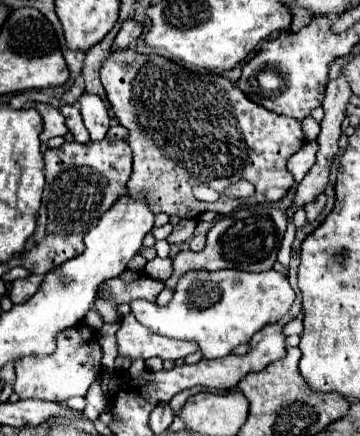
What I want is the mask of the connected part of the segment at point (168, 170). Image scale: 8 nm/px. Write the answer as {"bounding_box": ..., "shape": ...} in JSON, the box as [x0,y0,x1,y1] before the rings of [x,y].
{"bounding_box":[100,50,306,218],"shape":[[[136,50],[110,52],[108,60],[104,62],[104,66],[102,66],[102,70],[100,70],[100,76],[102,76],[102,86],[104,86],[104,90],[106,90],[108,102],[110,102],[112,110],[114,110],[118,122],[120,122],[120,124],[128,130],[128,134],[130,134],[128,142],[130,142],[130,148],[132,148],[132,152],[134,152],[134,170],[132,170],[132,176],[130,176],[130,180],[128,180],[128,184],[126,184],[126,190],[128,190],[128,194],[130,194],[132,198],[136,198],[136,200],[140,200],[140,202],[146,202],[148,208],[150,208],[154,214],[164,212],[164,214],[168,214],[168,216],[198,218],[200,214],[204,214],[204,212],[208,212],[208,210],[216,212],[216,202],[210,204],[210,202],[200,202],[200,200],[194,198],[192,188],[198,186],[198,184],[206,184],[206,186],[210,186],[210,188],[216,188],[216,192],[220,194],[220,192],[224,192],[230,184],[236,184],[238,180],[248,180],[250,184],[254,184],[256,192],[254,192],[254,196],[250,196],[250,198],[232,198],[232,200],[236,200],[236,208],[242,206],[242,204],[276,202],[276,200],[284,198],[284,196],[288,194],[288,190],[292,188],[294,176],[288,172],[286,164],[288,164],[288,158],[290,158],[292,154],[296,154],[296,152],[306,144],[306,138],[304,138],[304,132],[302,132],[302,124],[300,124],[298,120],[294,120],[294,118],[278,116],[278,114],[266,110],[266,108],[250,102],[236,86],[230,84],[228,78],[224,78],[224,76],[220,76],[220,74],[204,74],[204,72],[194,74],[194,72],[188,72],[188,70],[180,68],[178,64],[174,64],[174,62],[170,62],[170,60],[164,60],[164,58],[160,58],[160,56],[154,56],[154,54],[152,54],[152,56],[138,54]]]}

